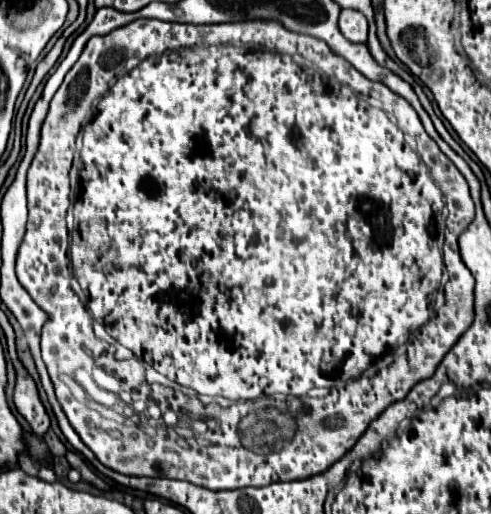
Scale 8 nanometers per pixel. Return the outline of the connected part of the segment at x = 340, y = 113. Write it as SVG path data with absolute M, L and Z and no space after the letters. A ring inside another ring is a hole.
M136 19L136 21L124 25L124 27L116 29L116 31L110 31L108 35L96 35L96 37L92 37L92 39L86 43L80 59L78 59L76 65L74 65L74 69L70 69L70 73L66 75L66 81L60 85L58 93L54 95L54 99L52 99L52 103L50 103L50 111L48 111L46 121L44 121L44 125L42 125L40 147L38 147L38 151L36 151L36 155L34 155L34 161L32 161L32 165L30 165L30 169L28 169L28 211L30 211L30 221L28 221L26 237L24 237L24 241L22 241L20 249L18 249L16 275L18 275L18 281L22 283L22 287L30 293L30 297L38 303L38 307L42 307L42 309L46 311L46 315L48 315L48 323L42 327L42 359L44 359L44 363L46 363L46 367L48 367L48 373L50 373L50 379L52 379L52 383L54 383L56 397L58 397L58 401L60 401L60 405L62 405L68 421L72 423L74 431L76 431L76 433L80 435L80 439L90 447L90 451L98 457L98 461L100 461L102 465L106 465L106 467L110 467L110 469L114 469L114 471L118 471L118 473L124 473L124 475L182 479L182 481L190 481L190 483L194 483L194 485L200 485L200 487L206 487L206 489L212 489L212 491L222 491L222 489L242 489L242 487L250 487L250 485L252 485L252 487L264 487L264 485L270 485L270 483L274 483L274 481L306 479L306 477L310 477L310 475L322 473L322 471L326 471L334 461L338 461L346 451L350 451L350 449L354 447L354 443L360 439L360 435L368 429L370 421L376 419L390 403L404 399L404 397L408 395L408 391L410 391L416 383L420 383L422 379L428 379L428 377L434 375L438 363L440 363L440 361L444 359L444 355L454 347L454 343L456 343L456 341L460 339L460 335L472 325L472 319L474 319L474 295L472 295L472 291L474 291L474 277L472 277L472 273L468 271L468 267L460 261L460 251L458 251L458 237L460 237L460 233L470 225L470 221L474 219L474 201L472 201L472 197L470 197L470 189L468 189L466 179L464 179L462 173L452 165L452 161L440 151L440 147L436 145L436 141L424 131L424 127L422 127L422 123L420 123L420 119L418 119L418 113L410 107L410 103L408 103L406 99L402 99L400 95L394 95L384 83L374 83L374 81L370 81L368 77L364 77L362 73L358 73L350 63L346 63L342 57L338 57L336 53L332 53L330 47L328 47L324 41L314 39L314 37L308 37L308 35L290 33L288 29L284 29L282 25L278 25L276 21L240 21L240 23L220 23L220 25L188 25L188 23L164 23L164 21L158 21L158 19ZM246 45L252 45L252 47L272 47L272 49L280 49L282 53L288 54L258 53L258 49L246 49ZM130 57L136 57L136 59L138 59L138 65L136 65L134 69L126 71L126 61L128 61ZM94 107L98 109L98 113L96 113L96 117L92 119L92 123L88 123L88 125L84 127L84 139L82 139L84 145L82 145L82 151L80 151L82 165L79 168L80 179L82 179L82 189L80 189L80 199L74 203L74 235L72 235L72 243L68 243L68 229L66 229L66 219L64 219L64 217L66 217L66 211L68 211L68 207L70 207L70 197L68 197L68 195L70 195L70 177L68 177L68 173L70 173L70 167L72 167L74 151L76 151L76 137L78 137L78 133L80 133L80 129L82 129L82 117L86 117L88 113L92 113ZM366 209L374 211L374 213L378 215L378 219L376 219L376 217L366 217ZM442 254L443 260L446 261L446 267L448 267L448 271L445 267L443 273L443 275L448 276L448 278L446 277L442 285L444 299L446 299L446 291L444 291L445 284L446 289L448 289L448 303L444 303L444 305L448 305L448 307L442 307L440 311L444 311L442 315L448 317L448 319L444 319L444 321L452 321L452 325L430 329L430 325L426 325L426 323L430 323L430 315L436 311L436 295L438 295L438 291L440 291L440 277L442 277L442 267L445 266L444 261L442 261ZM72 271L74 271L74 277L80 281L84 293L88 295L88 303L86 303L88 309L84 307L84 303L80 301L80 297L74 293L74 289L72 289L72 285L70 285L70 275L72 275ZM88 311L94 315L96 321L100 321L100 323L106 325L106 331L108 331L112 337L116 337L118 343L122 343L124 347L132 349L138 357L142 357L142 359L144 359L150 367L154 367L156 371L164 373L164 375L170 377L170 379L176 379L180 385L178 385L178 388L172 389L181 391L184 396L197 396L199 400L193 400L192 405L185 407L180 416L178 416L178 412L174 412L169 407L161 409L157 402L149 400L148 395L158 395L158 391L163 387L161 385L149 385L146 380L144 362L142 360L133 357L129 360L118 361L115 358L115 349L112 348L112 345L94 337L92 319L90 319L90 313L88 313ZM89 370L91 370L92 373L90 372L90 374L92 374L94 381L99 387L115 394L117 393L121 401L131 406L136 413L144 413L152 419L163 420L165 425L158 425L158 427L152 427L152 429L150 429L150 427L148 427L150 423L134 423L134 421L130 421L130 425L118 423L118 421L112 421L112 419L102 417L100 413L92 411L92 409L86 407L84 403L76 401L74 395L70 393L68 385L84 385L84 382L88 382ZM203 396L221 396L231 400L232 405L224 408L216 402L204 404ZM245 401L252 401L254 409L256 409L256 405L260 403L260 417L240 417L241 414L246 413ZM189 421L191 421L190 425L194 431L194 435L192 435L192 437L182 437L174 428L177 425L180 425L180 427L186 424L188 425L190 423Z

